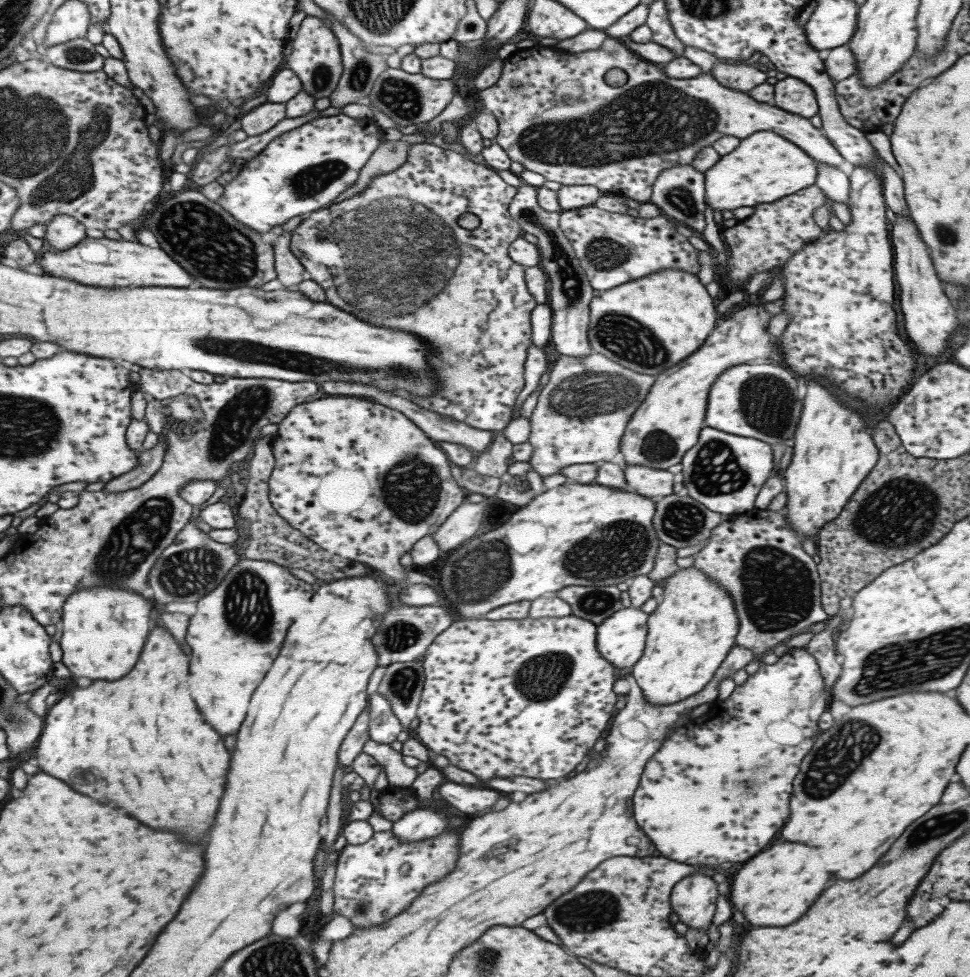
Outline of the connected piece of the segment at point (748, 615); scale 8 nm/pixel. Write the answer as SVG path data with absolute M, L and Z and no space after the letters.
M753 507L751 510L747 510L744 513L738 515L731 515L724 520L721 520L719 524L715 525L715 528L711 529L708 540L697 551L693 568L697 568L704 572L710 579L713 579L720 587L723 587L728 595L731 597L735 607L735 614L738 620L738 631L734 638L734 644L742 646L750 650L756 658L769 652L769 648L773 648L776 644L782 644L787 642L792 636L797 637L807 631L808 626L815 624L815 622L825 622L828 616L823 612L820 605L820 578L816 571L816 564L811 559L811 556L807 556L801 547L801 540L798 534L788 525L785 518L785 511L779 509L778 511L772 511L771 509L756 509Z

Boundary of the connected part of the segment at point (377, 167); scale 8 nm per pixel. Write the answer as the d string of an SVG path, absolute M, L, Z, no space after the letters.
M382 139L379 146L367 159L367 162L361 167L355 184L340 192L334 202L338 203L346 198L355 196L370 183L373 176L397 169L400 164L406 161L408 146L409 144L404 141L387 141Z

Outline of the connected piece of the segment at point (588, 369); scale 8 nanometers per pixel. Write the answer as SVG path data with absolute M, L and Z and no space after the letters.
M591 352L587 356L582 356L581 359L572 358L569 355L559 355L557 361L553 361L549 365L549 375L548 380L543 389L538 393L536 399L536 405L529 416L530 432L527 438L527 443L530 444L531 459L529 459L528 464L532 466L533 471L535 471L539 476L549 476L550 474L557 474L562 470L563 467L569 467L571 464L588 464L608 462L615 454L619 452L619 439L625 431L627 422L629 422L630 416L635 412L635 409L640 405L640 402L644 399L647 394L649 387L653 384L655 378L648 373L638 373L632 370L623 368L620 364L609 360L606 356L602 354Z

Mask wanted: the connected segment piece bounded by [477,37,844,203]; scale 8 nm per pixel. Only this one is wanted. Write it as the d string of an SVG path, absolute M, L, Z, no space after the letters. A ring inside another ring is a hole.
M607 37L600 44L599 48L576 53L555 49L553 46L546 47L535 44L530 48L515 49L513 53L502 59L502 61L503 64L501 65L501 76L499 76L499 80L497 80L493 86L489 86L489 88L477 92L477 98L478 101L481 102L482 109L491 113L498 122L498 133L494 136L493 142L498 144L505 151L510 162L519 162L525 170L541 174L546 180L559 182L559 184L563 186L594 186L595 188L599 188L600 191L613 195L624 195L627 198L637 200L639 203L644 203L647 202L649 194L652 193L651 184L654 183L654 180L663 169L671 168L676 164L691 164L696 153L703 147L710 147L715 140L722 136L735 136L735 138L744 139L749 135L753 135L754 132L759 131L771 131L786 138L789 142L801 148L807 156L814 158L816 162L822 162L823 164L837 167L844 161L844 158L831 146L831 143L827 140L827 137L823 134L821 129L813 127L809 119L791 114L791 112L784 111L771 103L757 102L747 93L724 88L707 73L700 73L696 78L667 78L667 76L663 74L664 70L661 66L641 59L637 54L625 47L619 39ZM609 68L619 68L619 70L622 70L627 75L627 82L625 82L623 86L617 86L617 88L605 84L603 77ZM577 89L579 89L579 96L577 96L577 98L571 98L573 92L577 92Z

